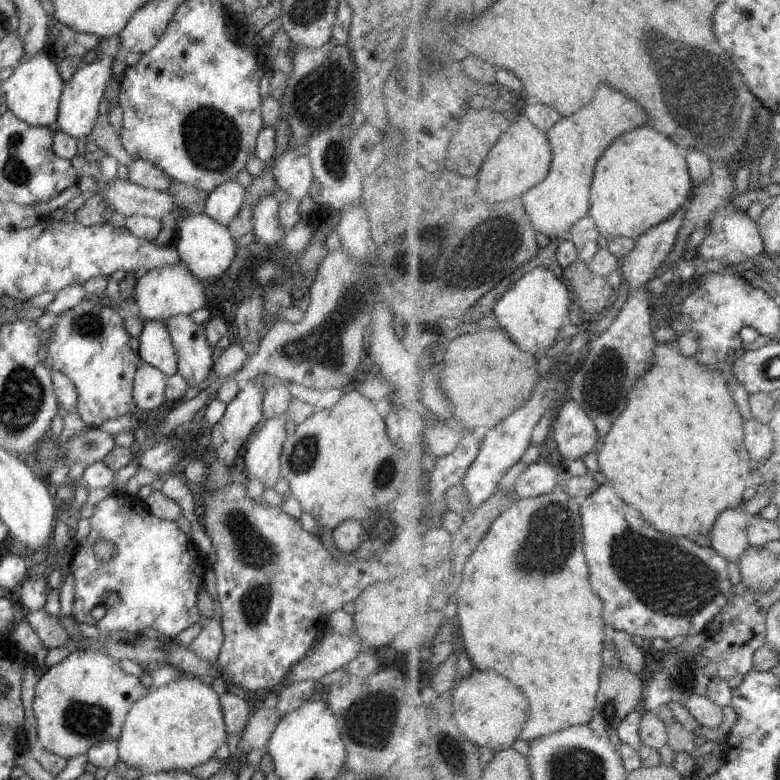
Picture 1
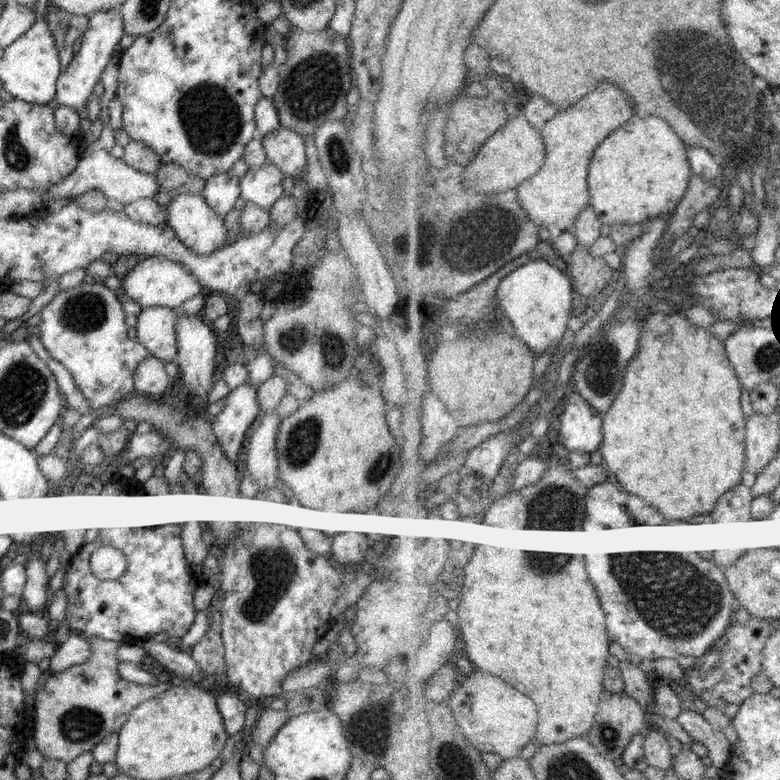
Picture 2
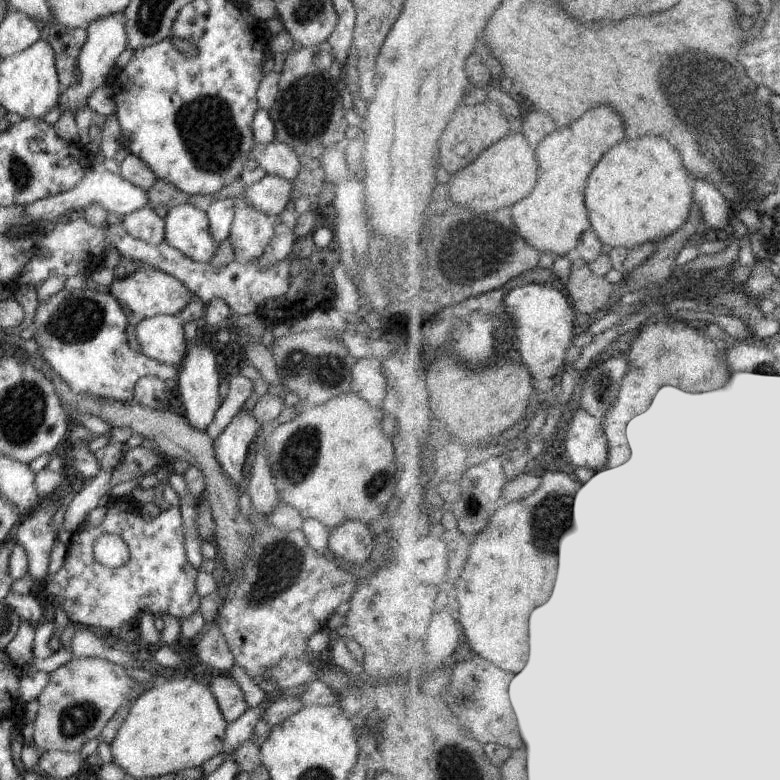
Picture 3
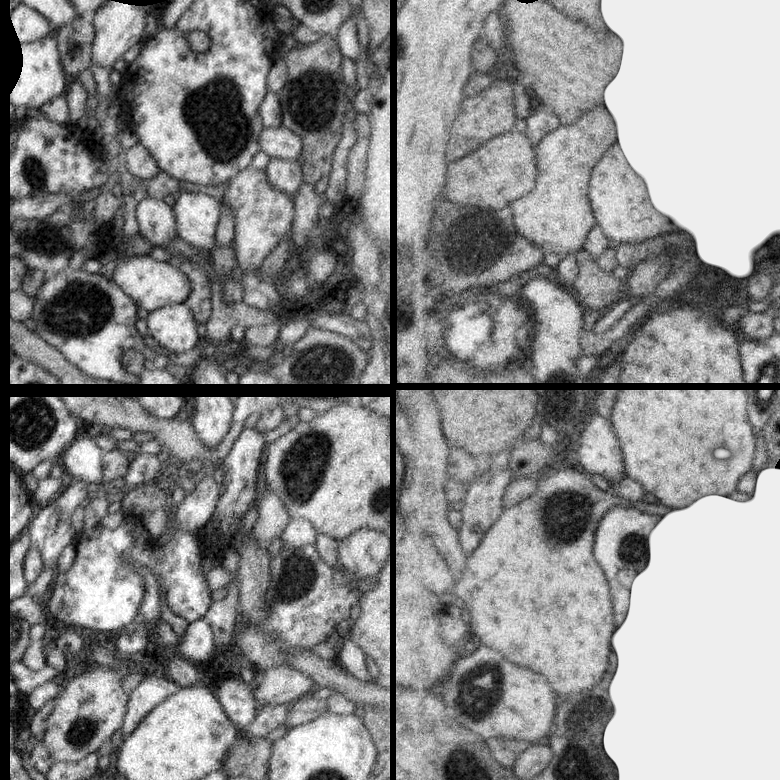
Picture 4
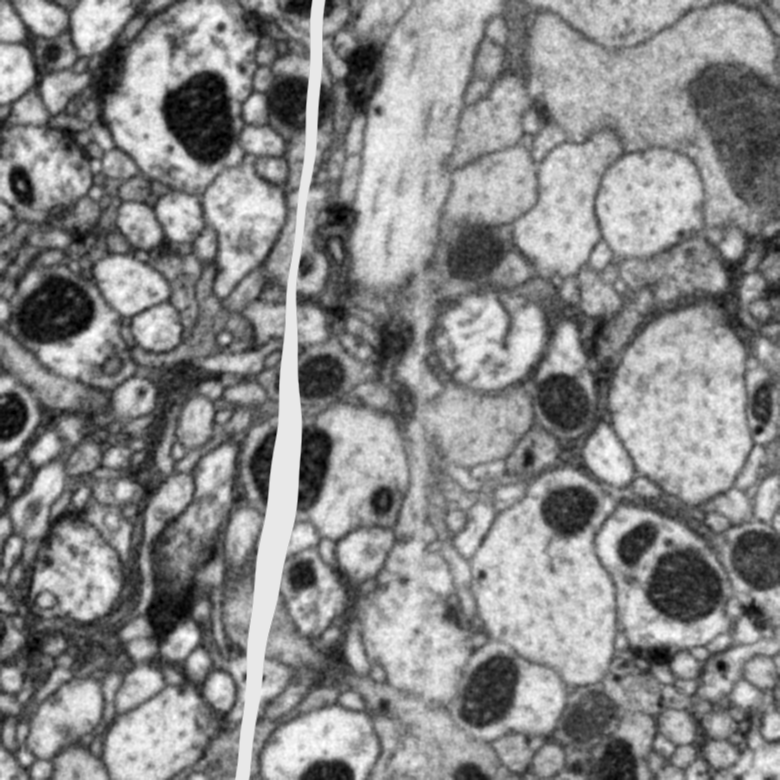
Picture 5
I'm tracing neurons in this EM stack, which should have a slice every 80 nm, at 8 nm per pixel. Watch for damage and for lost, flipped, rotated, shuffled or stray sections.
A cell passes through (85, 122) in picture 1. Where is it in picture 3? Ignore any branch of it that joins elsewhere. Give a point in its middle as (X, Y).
(106, 38)

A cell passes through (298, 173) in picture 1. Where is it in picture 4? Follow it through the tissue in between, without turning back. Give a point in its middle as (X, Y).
(278, 143)

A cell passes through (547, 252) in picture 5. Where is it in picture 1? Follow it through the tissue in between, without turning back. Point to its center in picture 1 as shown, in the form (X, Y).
(578, 142)

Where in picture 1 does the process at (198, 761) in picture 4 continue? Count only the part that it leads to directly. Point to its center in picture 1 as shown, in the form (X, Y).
(173, 729)

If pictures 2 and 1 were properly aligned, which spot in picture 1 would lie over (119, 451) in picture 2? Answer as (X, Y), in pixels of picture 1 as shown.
(119, 466)

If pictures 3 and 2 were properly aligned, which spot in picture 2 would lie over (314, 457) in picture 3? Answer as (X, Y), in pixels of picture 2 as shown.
(314, 446)

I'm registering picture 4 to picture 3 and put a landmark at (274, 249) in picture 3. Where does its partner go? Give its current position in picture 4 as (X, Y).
(283, 243)

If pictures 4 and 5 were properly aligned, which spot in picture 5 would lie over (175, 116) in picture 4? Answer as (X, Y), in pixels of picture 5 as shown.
(156, 121)

